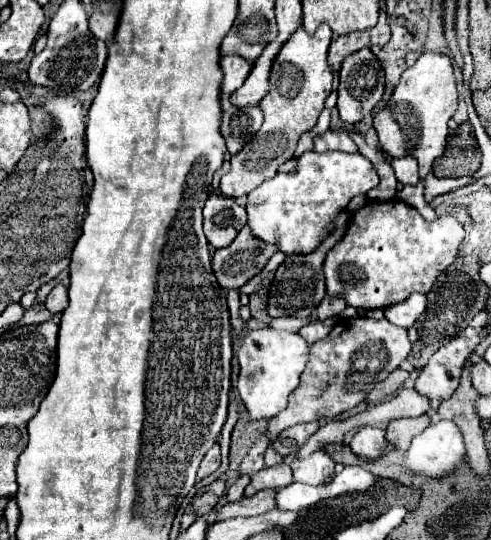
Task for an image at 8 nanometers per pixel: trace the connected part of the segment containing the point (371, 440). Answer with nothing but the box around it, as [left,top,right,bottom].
[351,427,385,461]

